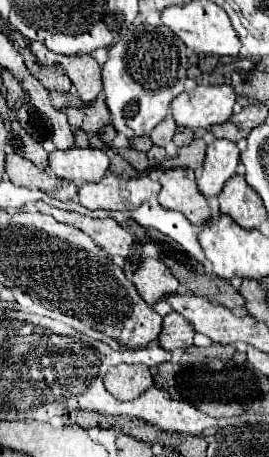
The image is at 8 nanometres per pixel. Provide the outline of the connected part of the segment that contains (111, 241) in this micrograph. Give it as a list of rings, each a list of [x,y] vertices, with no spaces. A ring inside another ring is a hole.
[[[37,201],[35,209],[45,213],[45,215],[55,217],[59,223],[81,229],[83,233],[87,233],[97,243],[97,247],[103,247],[111,255],[119,255],[119,257],[131,255],[133,237],[113,219],[91,219],[91,217],[85,217],[85,215],[79,215],[79,213],[61,211],[61,209],[51,207],[43,201]]]

